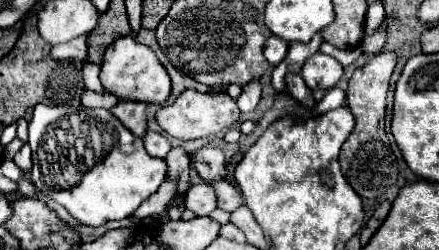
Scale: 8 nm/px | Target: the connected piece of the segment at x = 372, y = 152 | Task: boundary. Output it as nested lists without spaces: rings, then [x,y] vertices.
[[[384,51],[374,55],[364,67],[356,69],[350,77],[348,91],[346,91],[346,107],[352,111],[356,119],[356,127],[350,133],[348,141],[342,145],[340,151],[340,165],[346,181],[362,199],[394,199],[396,189],[418,181],[396,143],[390,143],[386,129],[384,129],[384,111],[386,111],[386,93],[388,81],[396,67],[396,53]]]

